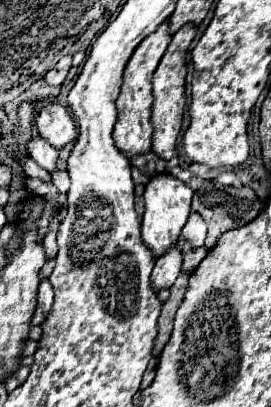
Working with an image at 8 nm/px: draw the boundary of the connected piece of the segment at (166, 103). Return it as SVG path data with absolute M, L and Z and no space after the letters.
M186 24L180 28L174 36L172 42L162 56L156 72L154 72L154 108L152 108L152 126L154 126L154 136L152 136L152 152L162 158L162 160L172 160L176 156L176 142L178 134L182 128L184 120L184 110L186 110L186 52L190 42L196 36L196 28L192 24Z

